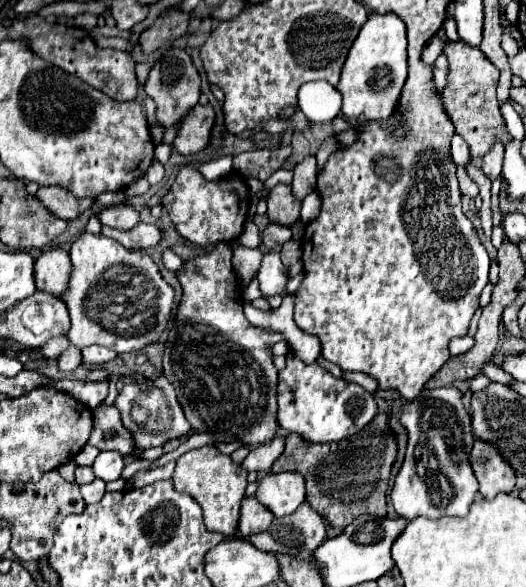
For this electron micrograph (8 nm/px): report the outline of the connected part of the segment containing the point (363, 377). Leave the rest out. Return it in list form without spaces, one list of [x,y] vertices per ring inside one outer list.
[[[348,371],[348,373],[344,373],[344,379],[346,381],[358,381],[358,385],[362,385],[370,393],[376,393],[378,391],[378,381],[374,377],[370,377],[370,375],[366,375],[366,373]]]

